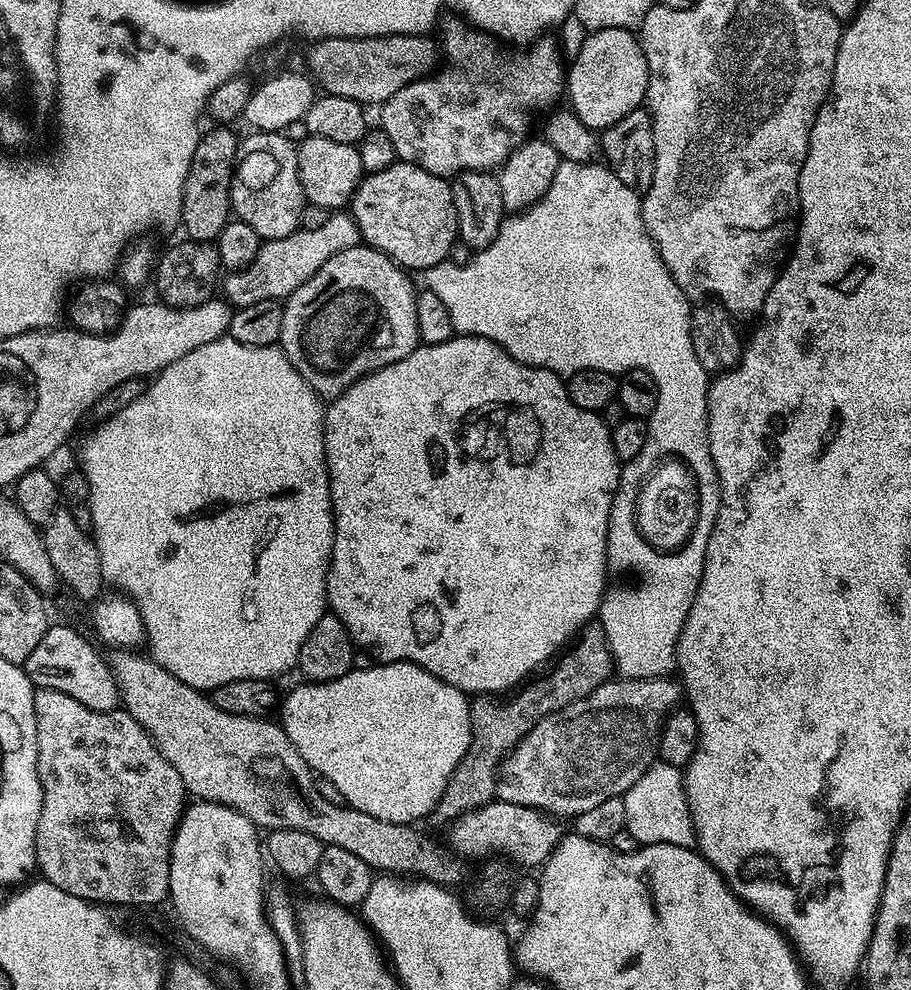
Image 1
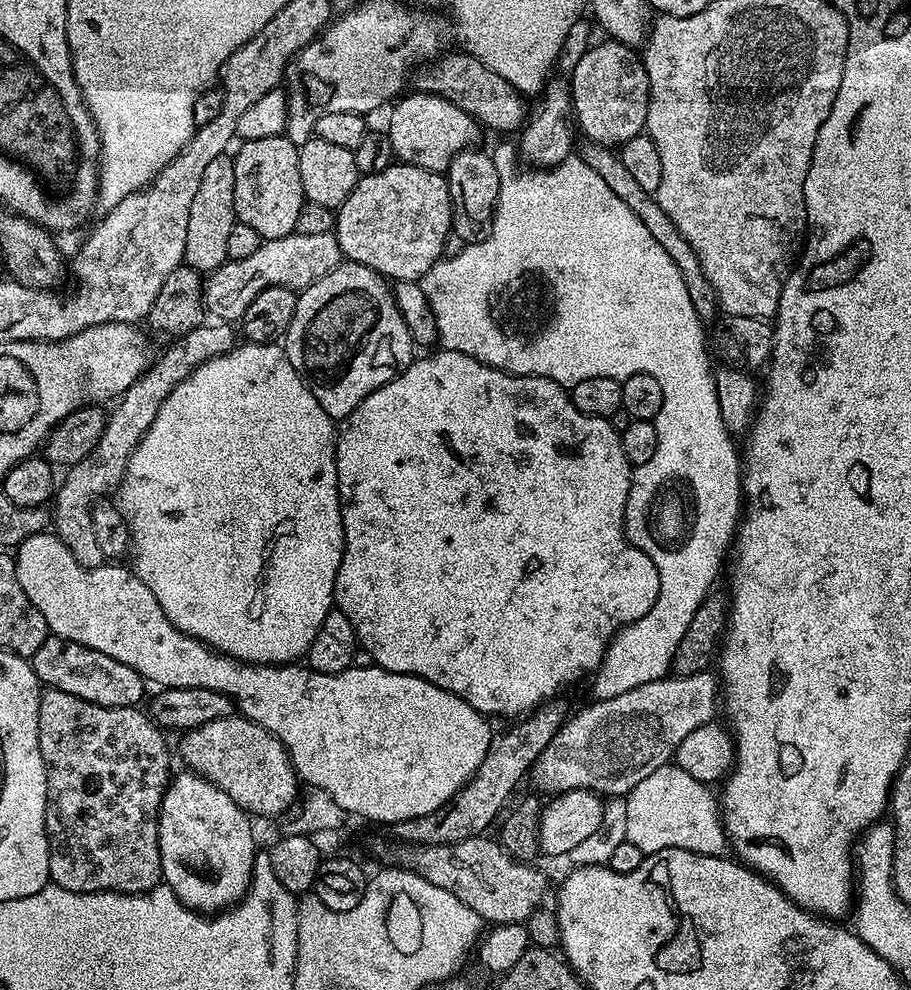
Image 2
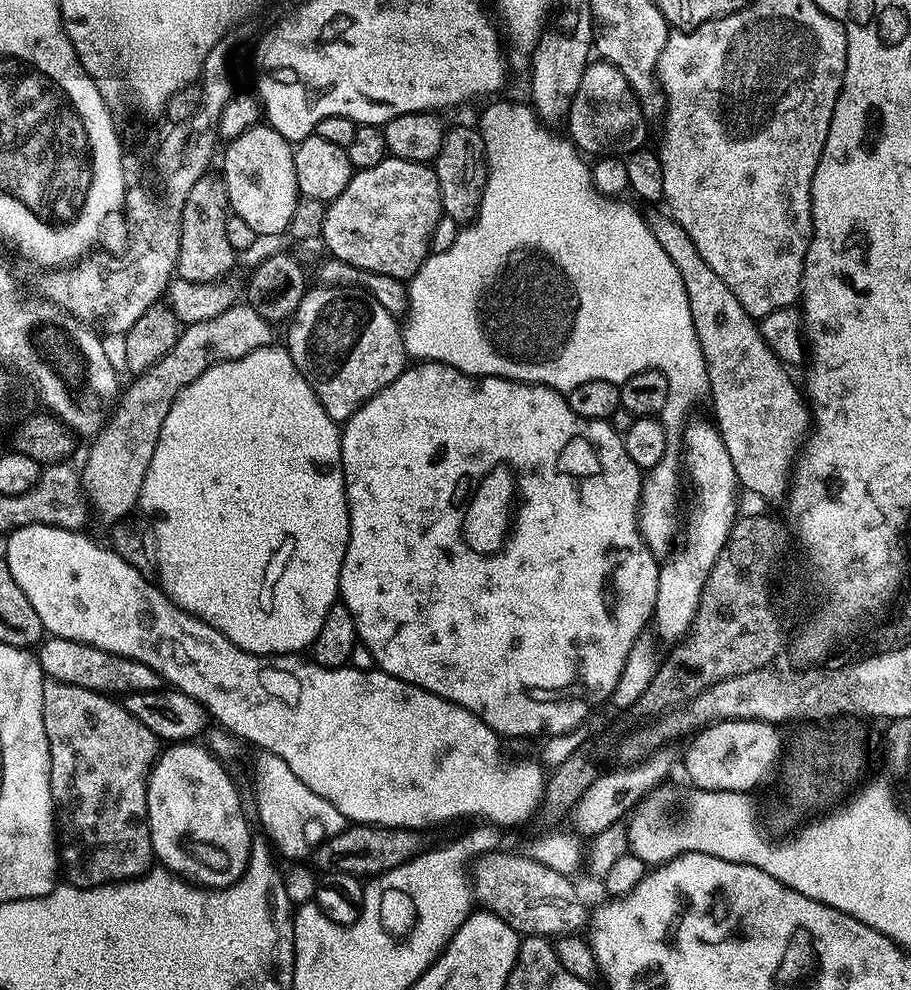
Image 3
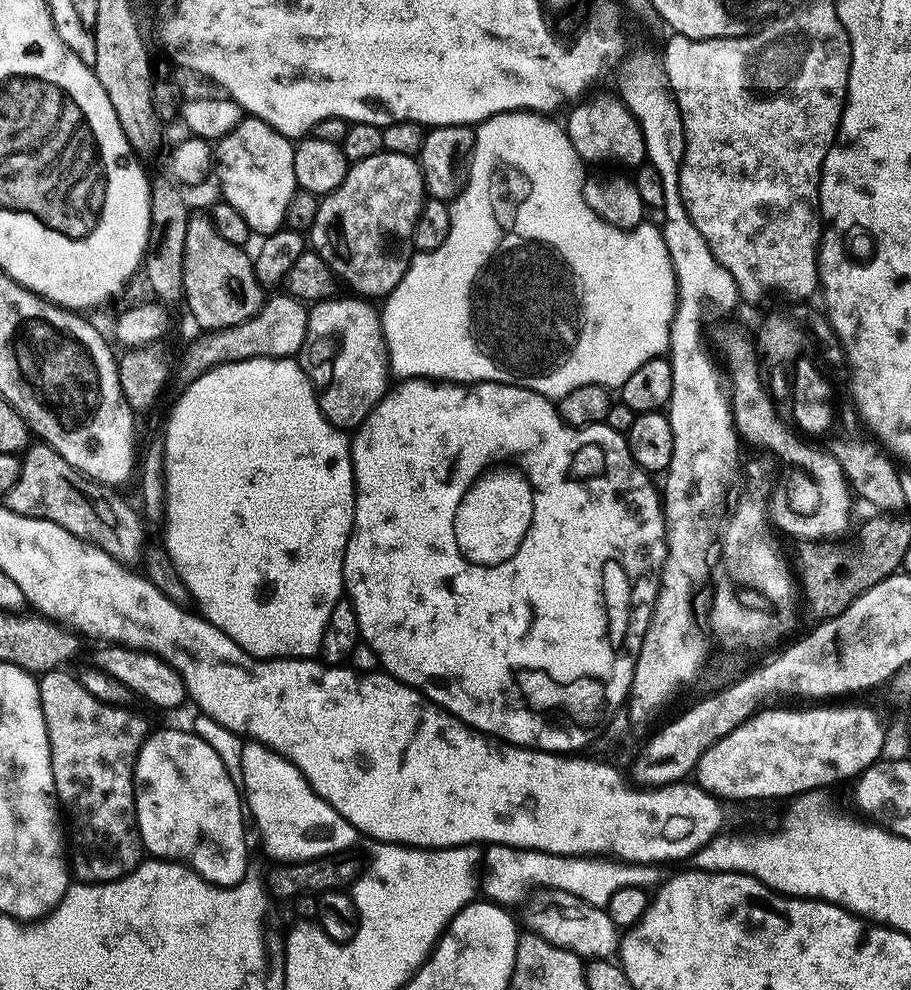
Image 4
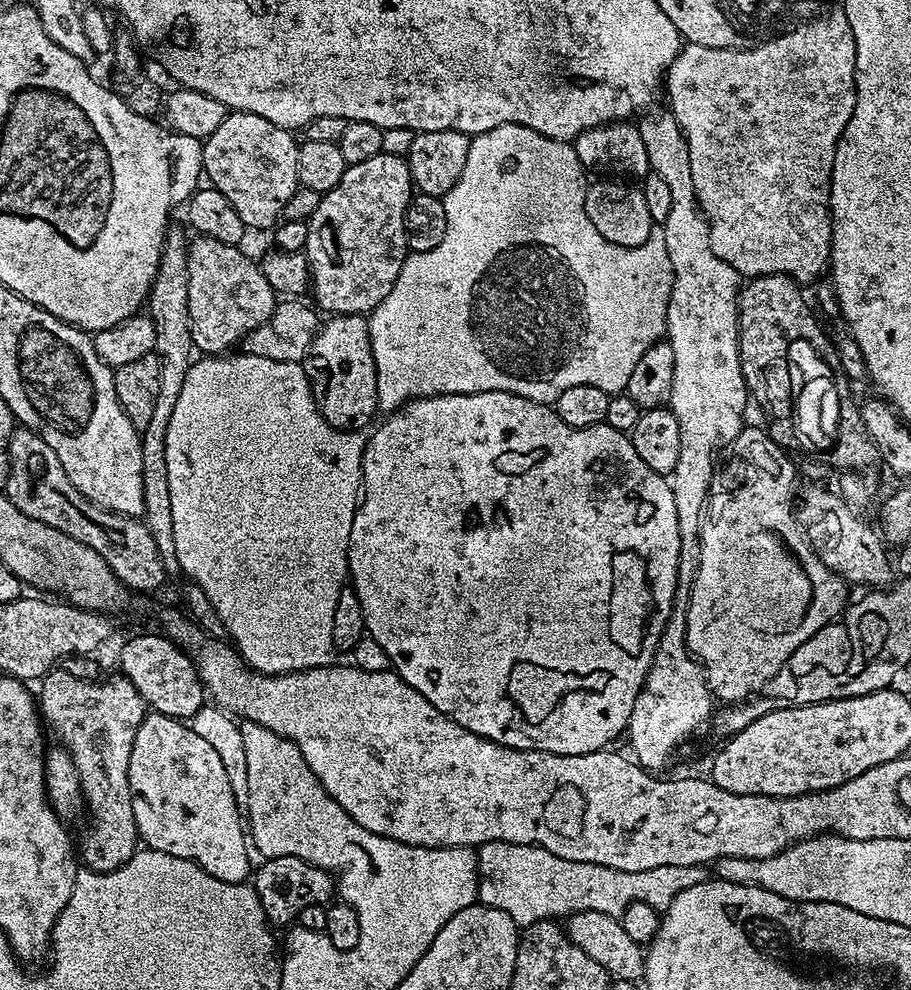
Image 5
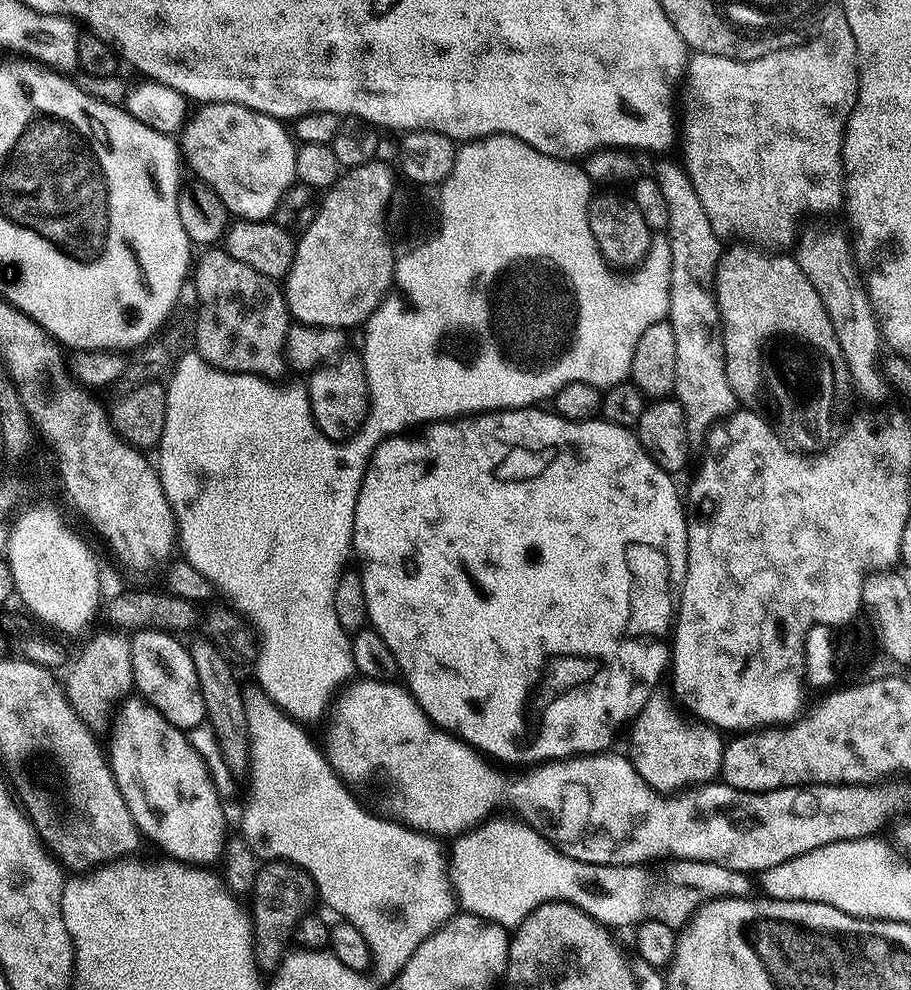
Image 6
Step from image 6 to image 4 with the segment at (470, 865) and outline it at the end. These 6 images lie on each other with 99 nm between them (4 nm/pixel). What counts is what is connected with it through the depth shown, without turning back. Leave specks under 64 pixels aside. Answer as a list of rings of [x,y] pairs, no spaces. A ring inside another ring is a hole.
[[[489,844],[482,852],[482,892],[485,897],[491,898],[501,906],[512,906],[516,899],[519,901],[535,886],[557,888],[574,894],[594,906],[604,908],[614,894],[624,887],[647,889],[655,885],[661,879],[660,870],[656,866],[630,864],[615,858],[601,858],[596,854],[555,856],[549,852],[535,852],[533,848],[511,848],[505,844]]]

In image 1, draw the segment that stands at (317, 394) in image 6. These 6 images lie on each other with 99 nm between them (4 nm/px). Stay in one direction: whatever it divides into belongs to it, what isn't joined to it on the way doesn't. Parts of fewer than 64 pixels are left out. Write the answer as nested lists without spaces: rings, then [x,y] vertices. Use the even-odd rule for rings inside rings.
[[[361,242],[355,244],[350,250],[342,250],[338,254],[334,254],[334,258],[330,258],[330,262],[326,262],[326,266],[322,266],[322,270],[318,270],[314,274],[314,278],[302,282],[302,286],[298,286],[298,290],[291,292],[283,301],[279,347],[284,349],[288,361],[295,366],[298,374],[302,374],[302,378],[306,378],[306,382],[320,397],[335,398],[341,396],[351,384],[358,382],[366,374],[370,374],[382,366],[390,366],[394,362],[398,362],[398,358],[406,358],[406,354],[410,354],[421,343],[420,335],[418,334],[418,314],[416,313],[418,292],[417,289],[412,289],[412,280],[408,276],[411,275],[401,268],[399,264],[395,264],[386,254],[382,254]]]

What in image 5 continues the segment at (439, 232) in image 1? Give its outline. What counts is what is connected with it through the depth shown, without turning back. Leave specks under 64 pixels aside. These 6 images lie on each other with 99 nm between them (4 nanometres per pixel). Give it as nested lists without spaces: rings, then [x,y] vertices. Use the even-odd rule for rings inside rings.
[[[378,153],[374,158],[366,158],[366,162],[358,162],[357,164],[347,165],[342,174],[342,178],[338,182],[338,186],[334,186],[334,190],[323,193],[318,202],[318,210],[314,210],[314,214],[308,219],[308,243],[306,247],[306,255],[308,257],[308,268],[312,271],[312,283],[310,285],[311,295],[316,295],[315,303],[321,309],[325,308],[325,313],[335,314],[338,316],[359,316],[361,314],[370,314],[383,300],[386,294],[390,294],[390,290],[394,286],[394,282],[398,278],[398,274],[404,265],[404,259],[410,255],[407,242],[407,210],[414,197],[414,185],[412,183],[412,175],[408,169],[407,159],[403,156],[395,156],[394,154]]]

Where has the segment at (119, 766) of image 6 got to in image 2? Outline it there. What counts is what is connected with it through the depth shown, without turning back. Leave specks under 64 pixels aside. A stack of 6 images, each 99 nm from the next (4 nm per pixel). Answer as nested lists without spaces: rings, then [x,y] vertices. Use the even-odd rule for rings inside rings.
[[[183,771],[169,779],[160,807],[162,880],[188,908],[201,914],[223,912],[239,904],[252,884],[252,867],[258,851],[252,837],[253,821],[214,782],[194,771]]]

